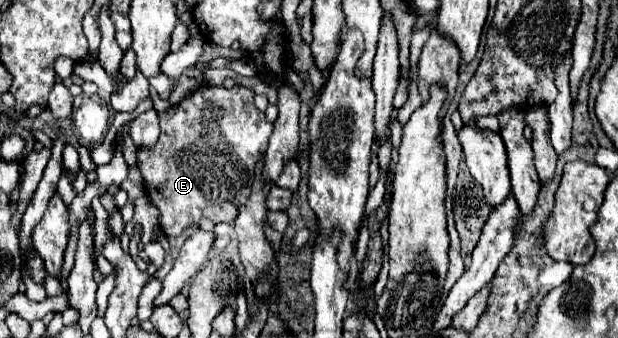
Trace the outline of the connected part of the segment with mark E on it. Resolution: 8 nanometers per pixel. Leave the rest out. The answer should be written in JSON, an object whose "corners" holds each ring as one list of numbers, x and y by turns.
{"corners":[[199,84,189,96,185,96,177,108,169,108,165,112,159,112,159,128,161,128,161,134,159,134,159,140,153,148,139,148,137,150,137,168,145,180,145,194,149,198,149,202,153,206,157,206,159,210,159,226,163,230,165,236,181,236,183,230,187,230,189,226,195,226,197,220,201,216,207,216,211,222,233,222,235,216,237,216,237,208,247,200,247,196,251,194,251,176,253,176,253,168,255,164,259,162,259,158,265,154,267,150,267,140,273,132,273,124,265,118,263,112,259,112,253,104,253,90,241,86,241,84,235,84,233,88,223,88,223,86,209,86,209,84]]}

